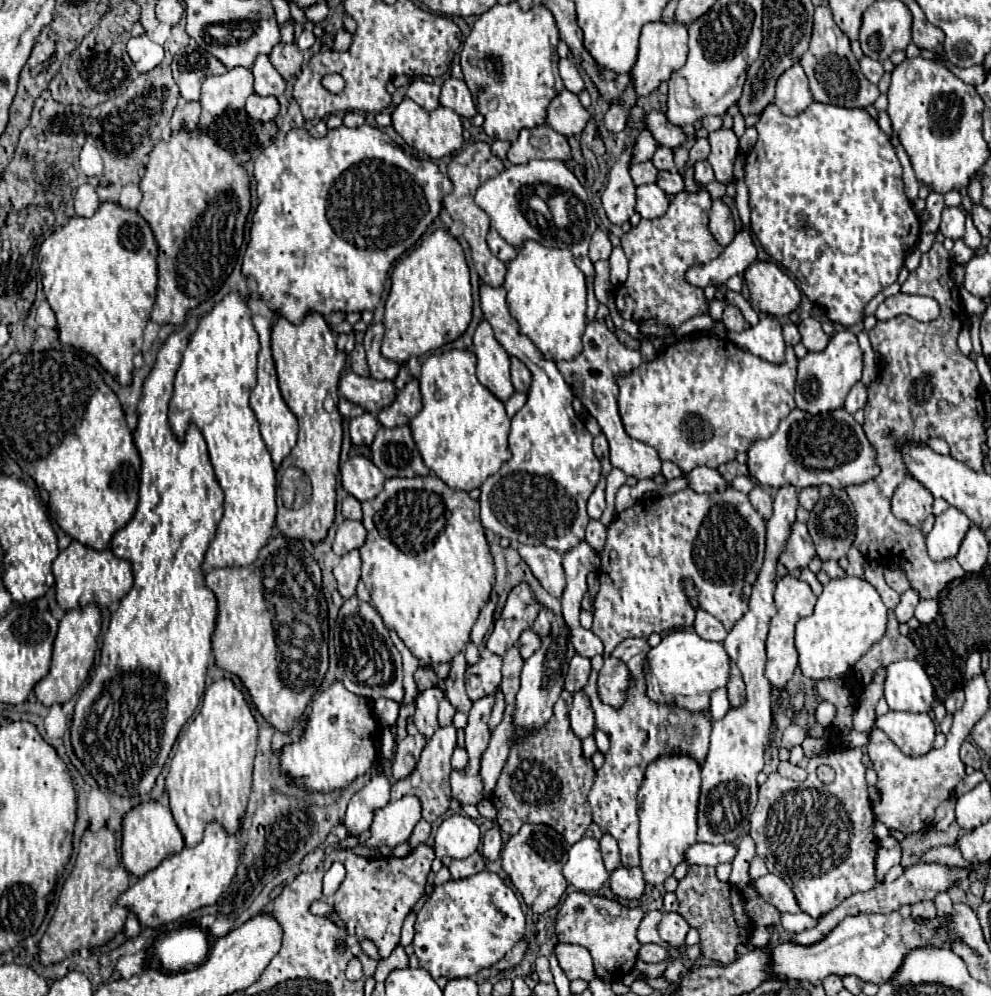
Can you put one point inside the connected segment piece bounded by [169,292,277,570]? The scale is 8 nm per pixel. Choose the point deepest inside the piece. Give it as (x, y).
(218, 370)

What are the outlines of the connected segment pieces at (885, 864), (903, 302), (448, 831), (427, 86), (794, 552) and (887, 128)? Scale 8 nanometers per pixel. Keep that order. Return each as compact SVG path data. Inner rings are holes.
M895 846L891 850L883 850L879 848L877 852L877 860L875 860L875 868L877 868L877 880L881 882L883 876L887 874L887 870L895 864L899 864L899 858L901 858L901 846Z
M897 294L887 298L883 304L879 304L875 318L879 322L891 320L899 314L907 314L919 322L931 322L939 314L939 304L927 296Z
M459 814L443 820L435 834L435 854L437 858L449 856L455 860L465 860L469 854L477 852L481 844L479 826L471 818Z
M415 80L407 88L407 96L425 110L439 108L439 92L441 92L441 88L437 84L425 82L425 80Z
M795 522L793 528L791 528L791 536L787 540L787 548L781 556L781 564L789 570L789 572L795 572L795 570L801 570L801 568L807 568L809 562L815 558L815 546L813 546L813 540L811 536L807 534L807 526L801 524L801 522Z
M880 111L878 114L877 122L879 124L879 127L889 136L891 139L891 144L893 144L893 147L896 147L898 144L898 140L893 140L893 130L891 126L890 119L888 117L888 114L886 111Z

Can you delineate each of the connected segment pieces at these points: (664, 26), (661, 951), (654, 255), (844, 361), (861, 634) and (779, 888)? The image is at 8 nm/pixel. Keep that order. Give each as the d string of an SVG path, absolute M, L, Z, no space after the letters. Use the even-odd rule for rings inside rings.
M677 20L665 22L649 22L643 26L641 40L639 40L639 56L633 66L633 78L635 78L635 90L639 96L645 96L659 88L663 80L669 80L673 70L679 70L685 64L689 46L687 46L687 26L679 24Z
M643 944L639 950L639 958L645 962L661 962L667 958L667 950L659 944Z
M707 191L677 194L661 218L641 220L637 228L631 228L621 236L621 246L629 260L629 278L623 286L615 288L615 306L625 320L643 322L655 318L671 330L677 330L685 320L707 312L703 290L689 286L683 280L683 274L689 266L705 262L703 254L707 262L711 262L723 250L709 232L711 202Z
M851 330L835 332L823 352L807 352L797 366L797 392L795 404L809 414L825 414L843 408L843 402L855 382L861 380L863 356L857 344L857 336Z
M859 576L833 578L823 586L811 616L801 618L795 626L795 646L799 650L799 668L805 678L835 680L847 672L847 666L865 656L887 632L889 608L883 604L877 588Z
M765 874L761 878L755 878L751 880L751 886L759 892L759 896L765 902L773 904L779 912L799 912L799 906L795 902L791 888L775 874Z

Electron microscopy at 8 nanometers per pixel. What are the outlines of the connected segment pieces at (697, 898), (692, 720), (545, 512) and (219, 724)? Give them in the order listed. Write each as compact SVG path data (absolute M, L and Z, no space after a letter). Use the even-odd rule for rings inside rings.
M691 866L689 874L679 880L677 888L677 900L679 900L679 914L685 918L685 922L699 930L701 936L701 954L709 960L729 964L735 960L735 946L741 942L747 942L749 938L749 918L745 916L743 908L745 902L741 898L741 892L733 888L731 884L723 884L715 876L715 868L711 866Z
M629 638L623 640L611 656L623 660L627 668L631 670L635 678L635 686L627 694L627 704L621 710L615 710L607 704L603 704L597 696L595 684L597 674L603 666L603 656L593 656L591 664L591 676L589 682L583 688L583 694L589 696L591 706L595 710L597 728L609 734L611 748L605 758L605 764L597 770L593 788L589 792L589 804L593 810L593 822L605 832L611 834L619 842L621 850L621 862L625 868L639 866L639 822L637 822L637 792L641 788L641 782L645 778L645 766L657 758L657 754L669 754L669 750L685 750L685 754L693 754L697 762L703 764L705 754L709 752L709 734L713 728L713 720L709 716L709 710L705 710L705 724L703 724L703 710L691 712L691 710L679 710L669 704L653 702L647 696L647 684L645 684L645 658L649 652L649 642L645 638Z
M481 286L481 308L485 314L485 320L493 326L495 338L501 342L501 346L511 354L517 356L529 370L531 370L531 388L529 398L525 406L513 416L511 420L511 434L509 434L509 450L511 460L507 460L501 470L493 476L489 476L481 486L481 522L485 528L493 530L499 536L505 536L513 542L521 544L545 544L547 548L553 548L557 552L569 552L585 538L585 526L589 522L585 504L593 488L597 486L601 478L601 464L593 454L593 436L587 432L585 424L577 418L571 400L573 392L563 380L561 372L557 370L553 360L547 360L541 350L519 332L517 320L509 314L505 290L503 288L489 288Z
M231 678L213 682L205 696L199 714L181 730L179 748L173 754L165 788L171 800L171 812L185 836L187 846L195 846L203 838L209 822L219 822L227 832L235 832L241 816L247 810L251 792L251 774L257 752L257 722L243 696Z

